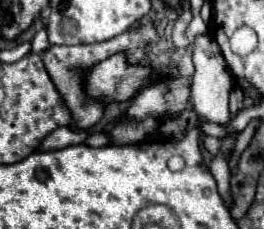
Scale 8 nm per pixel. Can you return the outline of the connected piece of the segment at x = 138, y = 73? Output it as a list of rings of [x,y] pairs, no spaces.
[[[115,54],[89,70],[87,94],[91,98],[103,98],[105,102],[131,100],[147,82],[149,74],[149,68],[131,66],[125,62],[123,54]]]

